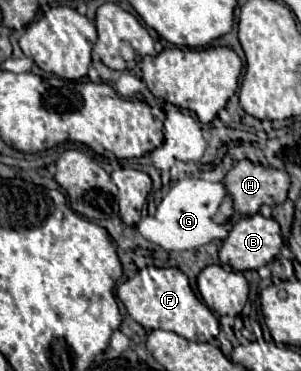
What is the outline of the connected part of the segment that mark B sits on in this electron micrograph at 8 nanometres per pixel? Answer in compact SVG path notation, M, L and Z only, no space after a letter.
M260 213L252 215L252 217L242 217L234 227L232 233L224 239L222 247L220 247L220 261L236 271L246 271L246 269L258 269L262 265L266 265L268 261L272 261L280 249L282 249L282 231L278 221L274 221L272 217L266 219Z

